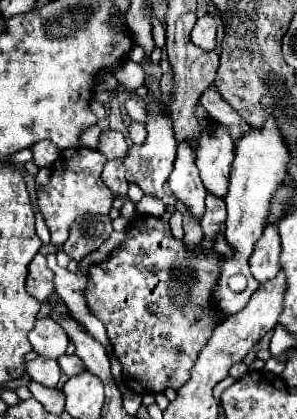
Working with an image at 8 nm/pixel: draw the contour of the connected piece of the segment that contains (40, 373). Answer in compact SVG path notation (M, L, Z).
M34 358L26 364L26 374L30 376L30 380L42 384L42 386L56 386L60 376L62 376L62 370L58 366L56 360L50 360L50 358Z

